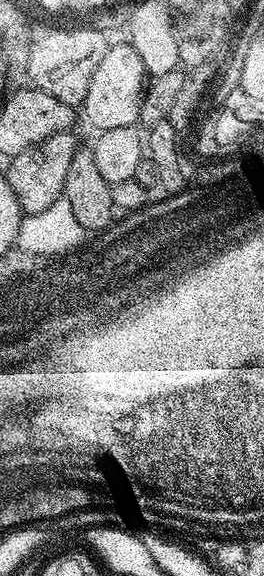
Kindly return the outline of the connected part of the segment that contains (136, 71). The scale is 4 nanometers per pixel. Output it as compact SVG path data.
M127 42L113 43L102 54L102 62L94 69L94 78L90 78L90 90L82 105L84 116L96 130L114 130L114 126L130 126L140 118L140 103L144 100L146 73L138 50Z

